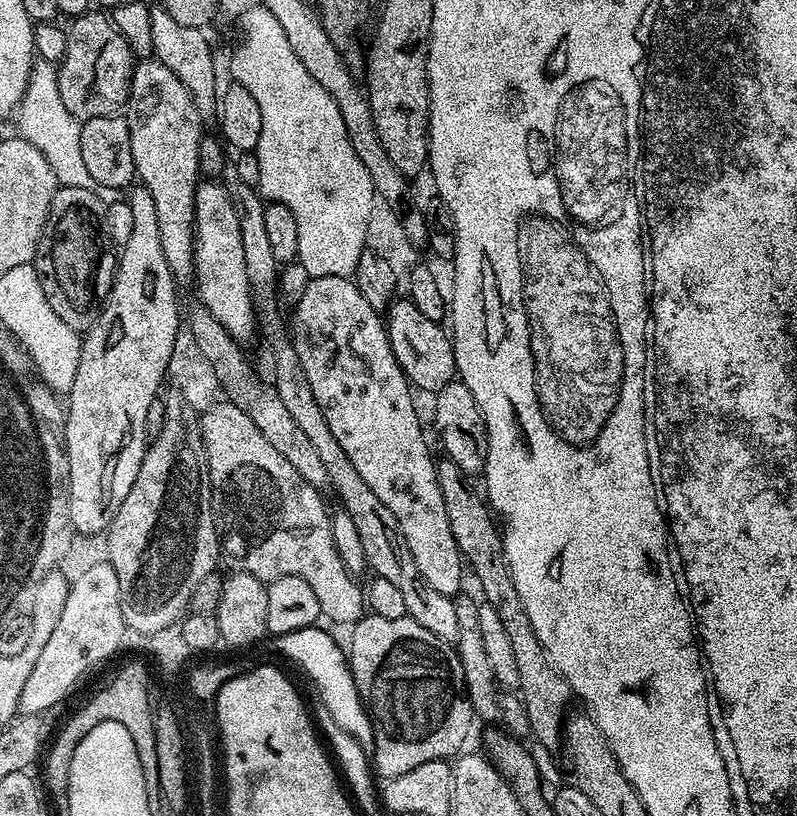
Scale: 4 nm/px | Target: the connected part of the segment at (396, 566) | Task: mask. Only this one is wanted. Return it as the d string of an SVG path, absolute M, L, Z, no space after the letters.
M237 183L231 189L234 202L234 214L238 214L238 227L242 230L242 250L246 257L246 278L252 287L252 303L255 304L259 323L262 325L262 336L268 339L268 352L272 355L271 383L276 389L278 398L286 405L286 410L294 418L295 424L310 438L316 452L322 457L322 463L326 465L326 474L332 490L336 490L340 498L343 511L354 518L354 527L358 529L358 538L362 538L362 554L365 565L375 575L387 578L402 593L406 602L408 617L418 626L426 626L430 634L438 634L438 638L449 642L455 642L458 638L458 614L456 613L455 599L446 594L438 594L426 578L418 570L414 563L414 554L404 541L402 530L386 510L386 505L366 486L362 474L358 474L357 468L350 463L350 457L342 446L338 446L338 438L334 438L330 426L326 423L326 416L322 414L322 408L314 399L314 390L310 390L310 382L306 382L306 374L302 370L302 364L298 362L298 354L292 348L292 338L289 329L280 321L276 313L276 300L274 290L278 284L278 265L274 260L273 251L269 245L269 236L266 235L265 219L263 217L265 201L257 189Z

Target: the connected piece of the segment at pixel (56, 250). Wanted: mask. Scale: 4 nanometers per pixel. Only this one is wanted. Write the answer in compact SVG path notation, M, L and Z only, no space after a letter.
M78 186L57 187L36 247L34 267L42 282L42 294L46 294L46 302L50 302L54 314L58 314L58 318L62 318L66 326L70 326L81 334L87 332L99 318L100 309L103 308L104 299L112 288L112 279L116 277L118 267L117 253L104 228L105 207L106 205L98 198L98 194L90 190L82 190Z

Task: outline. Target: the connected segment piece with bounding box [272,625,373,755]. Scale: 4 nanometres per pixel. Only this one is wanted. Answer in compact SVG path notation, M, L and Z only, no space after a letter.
M315 625L275 636L272 643L276 651L298 664L318 688L320 700L328 712L327 717L358 741L364 753L371 755L373 724L357 692L357 684L354 682L345 649L338 647L328 633L316 628Z

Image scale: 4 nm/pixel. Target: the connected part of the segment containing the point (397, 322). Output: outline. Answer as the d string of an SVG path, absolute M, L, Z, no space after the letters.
M393 299L386 309L386 327L394 358L398 358L398 366L402 366L404 376L413 389L435 394L457 375L451 335L445 329L443 332L437 321L419 312L418 306L414 306L411 300Z

